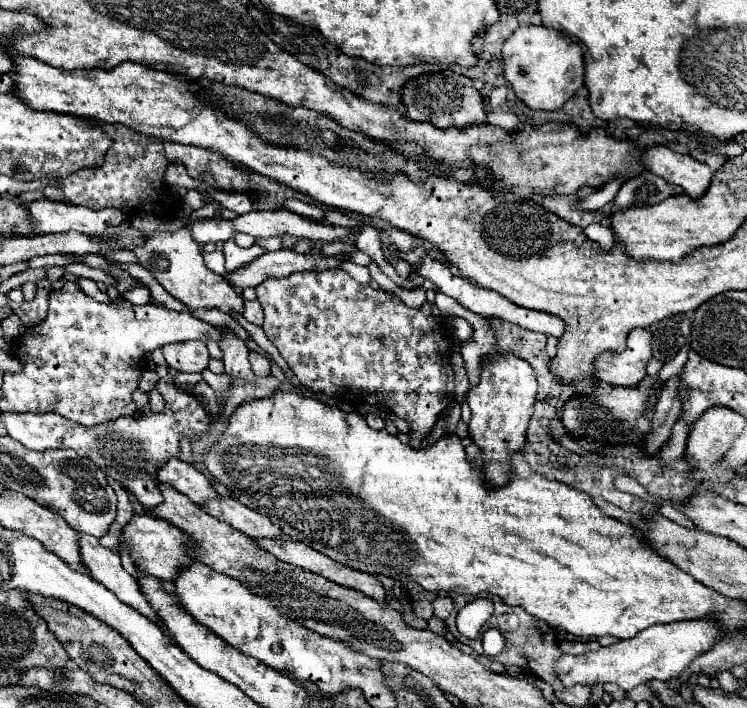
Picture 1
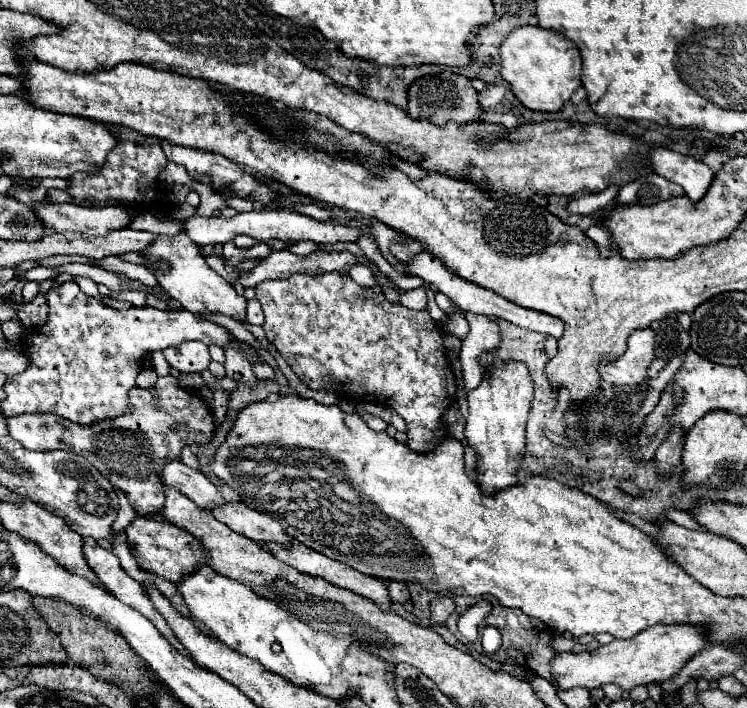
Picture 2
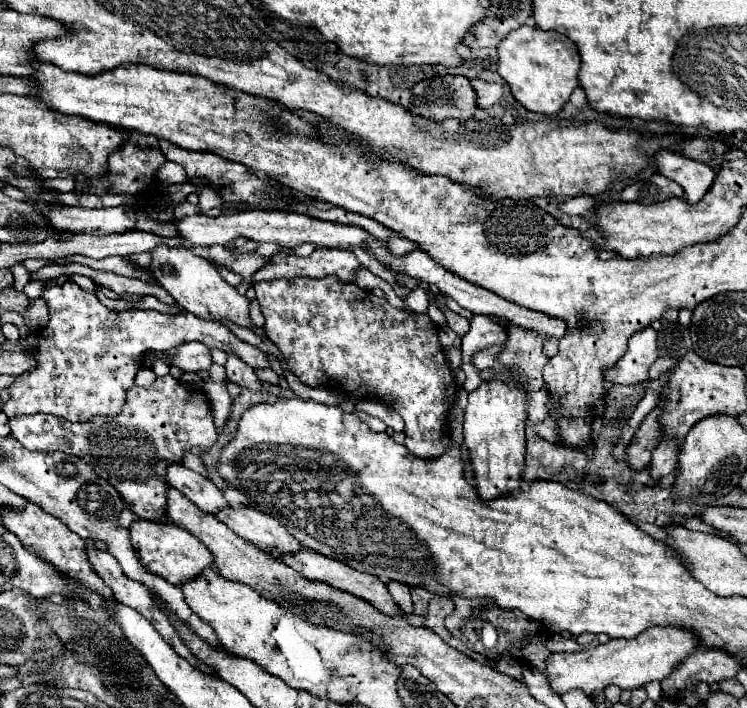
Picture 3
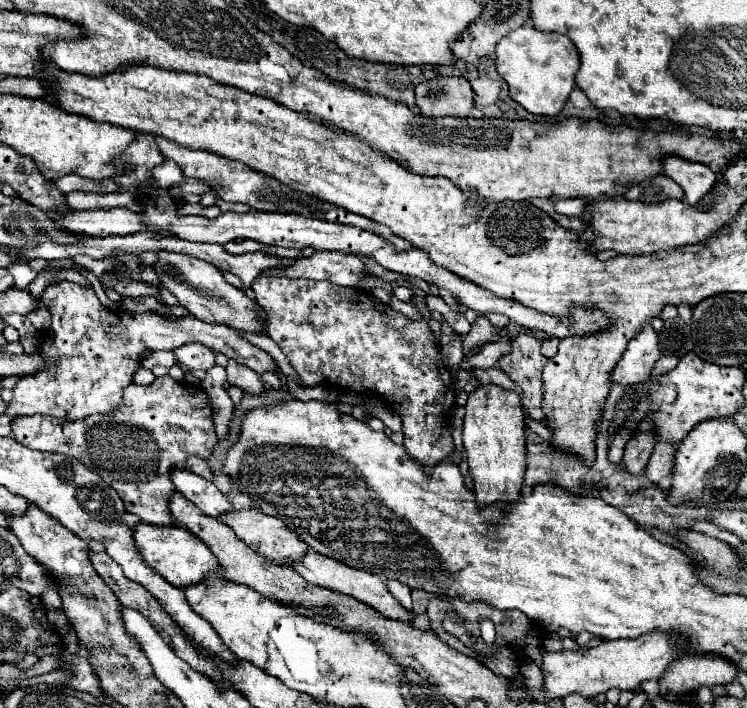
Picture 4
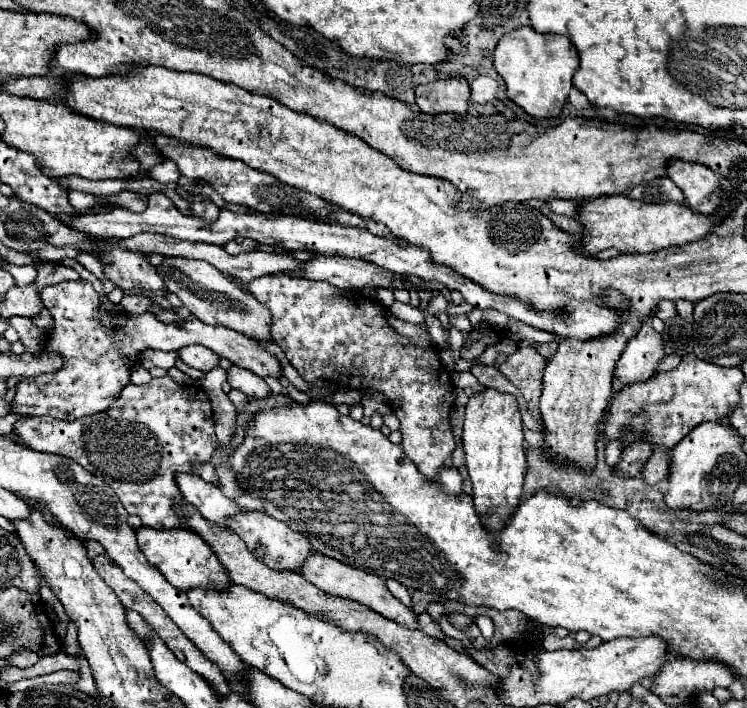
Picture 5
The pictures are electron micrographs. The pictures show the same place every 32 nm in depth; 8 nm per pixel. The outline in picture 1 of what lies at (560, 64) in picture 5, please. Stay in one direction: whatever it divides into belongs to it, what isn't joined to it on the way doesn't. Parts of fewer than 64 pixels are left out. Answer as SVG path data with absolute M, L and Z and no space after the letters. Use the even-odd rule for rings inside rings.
M544 26L518 28L504 42L502 58L504 78L512 84L514 94L532 110L558 110L584 86L582 48L558 30Z

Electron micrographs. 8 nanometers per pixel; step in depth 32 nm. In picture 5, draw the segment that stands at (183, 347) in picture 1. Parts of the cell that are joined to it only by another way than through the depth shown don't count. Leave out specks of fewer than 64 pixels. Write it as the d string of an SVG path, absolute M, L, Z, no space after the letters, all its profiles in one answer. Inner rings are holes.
M186 346L178 352L178 356L192 368L198 368L202 372L210 372L212 368L218 366L220 356L216 356L212 350L204 348L204 346Z

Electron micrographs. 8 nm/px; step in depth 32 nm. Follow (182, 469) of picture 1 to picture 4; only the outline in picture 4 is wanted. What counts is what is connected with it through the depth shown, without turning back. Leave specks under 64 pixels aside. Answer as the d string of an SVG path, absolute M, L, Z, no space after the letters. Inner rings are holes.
M172 470L172 482L182 496L186 496L192 504L200 508L204 516L220 518L222 514L234 512L234 506L228 498L216 488L214 482L204 480L202 476L188 470Z

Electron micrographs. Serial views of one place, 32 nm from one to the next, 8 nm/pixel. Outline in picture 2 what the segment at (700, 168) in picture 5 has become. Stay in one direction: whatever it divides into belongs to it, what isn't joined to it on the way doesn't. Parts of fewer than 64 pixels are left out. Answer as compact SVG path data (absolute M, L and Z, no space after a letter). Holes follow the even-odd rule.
M668 148L652 150L650 164L656 174L668 178L674 184L680 184L692 202L698 202L706 194L714 178L714 172L704 162Z

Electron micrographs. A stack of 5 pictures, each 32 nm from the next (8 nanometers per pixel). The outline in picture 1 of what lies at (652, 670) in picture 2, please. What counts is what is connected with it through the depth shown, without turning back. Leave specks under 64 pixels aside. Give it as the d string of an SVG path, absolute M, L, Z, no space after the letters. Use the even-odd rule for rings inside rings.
M692 620L692 622L672 622L672 624L656 624L638 632L634 638L616 640L610 646L600 646L596 652L586 652L580 656L564 654L556 662L556 676L564 686L584 684L606 684L614 682L624 690L632 690L638 684L648 684L650 680L670 680L680 676L688 664L710 650L720 634L714 620Z

